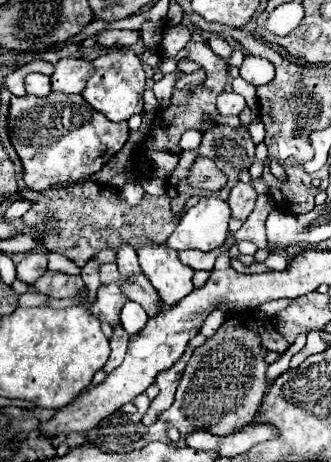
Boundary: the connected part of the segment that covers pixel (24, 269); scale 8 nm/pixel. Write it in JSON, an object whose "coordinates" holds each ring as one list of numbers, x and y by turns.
{"coordinates":[[30,253,16,265,18,279,28,285,34,285,36,279,44,275,44,271,46,271,46,255,40,253]]}

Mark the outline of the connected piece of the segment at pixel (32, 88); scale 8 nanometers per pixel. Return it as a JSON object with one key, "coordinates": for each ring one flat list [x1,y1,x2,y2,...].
{"coordinates":[[30,73,24,79,24,87,26,87,28,95,46,97,50,93,50,77,46,77,42,73]]}

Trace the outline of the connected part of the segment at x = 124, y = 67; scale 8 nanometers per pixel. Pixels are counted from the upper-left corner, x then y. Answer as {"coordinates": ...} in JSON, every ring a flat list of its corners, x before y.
{"coordinates":[[108,49,106,53,92,59,92,75,82,97,96,111,102,111,110,121,126,121,130,119,130,115,144,111,144,89,146,73,142,69,142,59,132,49]]}

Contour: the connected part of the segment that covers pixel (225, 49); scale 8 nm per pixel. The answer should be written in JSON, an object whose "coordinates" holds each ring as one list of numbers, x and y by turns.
{"coordinates":[[212,35,210,39,208,39,208,43,210,43,210,47,212,47,212,51,216,53,216,55,220,55,226,63,230,61,230,55,232,55,232,47,222,39,222,37,216,37,216,35]]}

